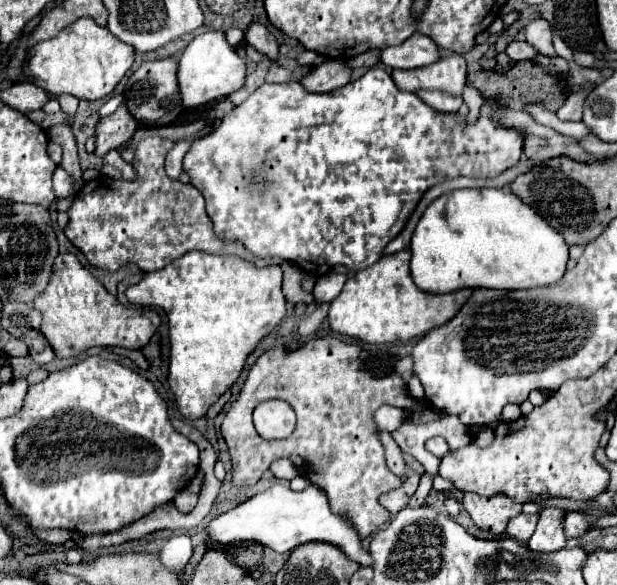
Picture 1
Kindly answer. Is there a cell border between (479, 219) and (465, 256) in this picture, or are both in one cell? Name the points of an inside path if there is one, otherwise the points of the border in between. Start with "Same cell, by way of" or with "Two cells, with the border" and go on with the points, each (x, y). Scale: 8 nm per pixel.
Same cell, by way of (469, 234)

